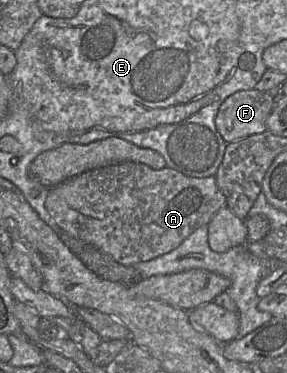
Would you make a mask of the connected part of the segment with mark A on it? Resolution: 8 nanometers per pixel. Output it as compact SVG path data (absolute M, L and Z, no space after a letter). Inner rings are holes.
M123 162L84 172L50 188L45 200L46 210L63 231L95 246L125 266L172 251L194 230L207 225L224 206L226 198L215 176L190 177L172 168L155 170L137 162Z

